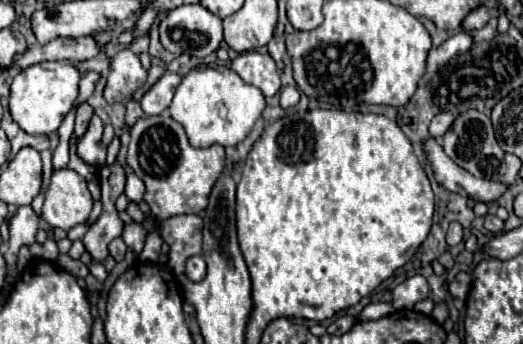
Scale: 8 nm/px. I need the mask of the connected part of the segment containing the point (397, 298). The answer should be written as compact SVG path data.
M423 276L407 278L405 282L397 284L393 290L393 308L395 310L403 310L403 308L411 310L417 302L425 300L429 294L431 294L431 290Z

